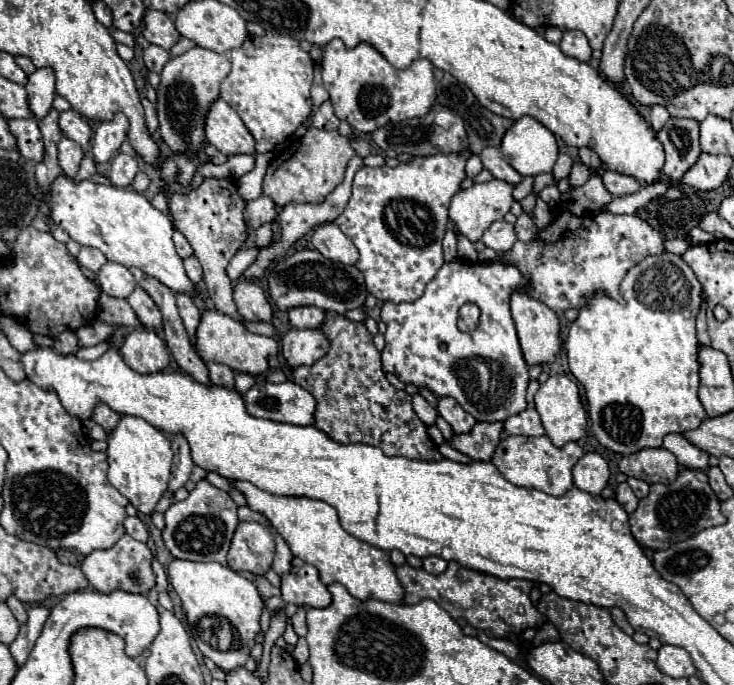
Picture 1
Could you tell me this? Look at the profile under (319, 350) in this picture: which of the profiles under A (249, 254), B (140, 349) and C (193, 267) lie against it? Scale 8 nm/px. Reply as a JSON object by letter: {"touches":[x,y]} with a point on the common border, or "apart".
{"A":"apart","B":"apart","C":"apart"}

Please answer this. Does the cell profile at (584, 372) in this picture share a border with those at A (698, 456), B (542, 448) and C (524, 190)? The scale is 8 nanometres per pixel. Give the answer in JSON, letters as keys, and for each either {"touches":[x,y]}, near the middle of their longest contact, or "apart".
{"A":{"touches":[670,433]},"B":"apart","C":"apart"}

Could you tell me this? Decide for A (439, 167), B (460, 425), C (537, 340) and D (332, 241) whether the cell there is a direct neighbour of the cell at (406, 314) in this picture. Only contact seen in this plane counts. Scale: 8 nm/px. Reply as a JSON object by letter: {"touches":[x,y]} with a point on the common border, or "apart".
{"A":{"touches":[420,296]},"B":{"touches":[459,404]},"C":{"touches":[515,327]},"D":"apart"}

